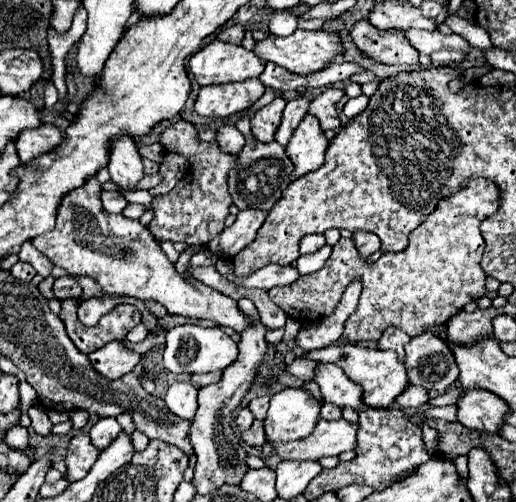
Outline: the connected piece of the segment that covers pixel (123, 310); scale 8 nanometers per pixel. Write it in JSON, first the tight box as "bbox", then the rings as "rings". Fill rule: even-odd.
{"bbox":[60,298,142,354],"rings":[[[82,298],[64,300],[60,318],[64,326],[68,326],[66,332],[70,340],[76,344],[78,350],[82,350],[82,354],[90,354],[108,344],[110,340],[124,340],[126,334],[142,320],[142,312],[136,306],[118,304],[110,314],[102,316],[96,326],[86,328],[76,316],[80,302]]]}

